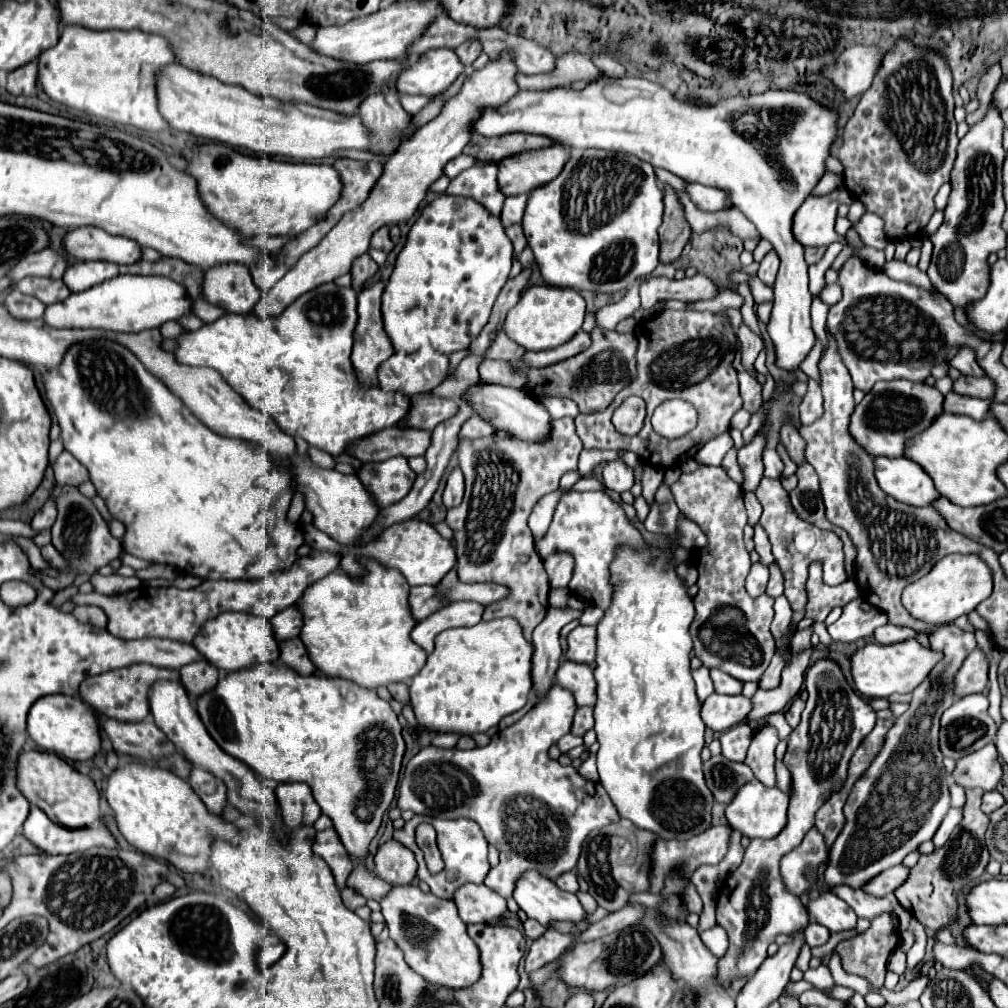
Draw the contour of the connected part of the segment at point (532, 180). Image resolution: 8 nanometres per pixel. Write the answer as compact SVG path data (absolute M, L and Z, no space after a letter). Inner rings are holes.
M561 142L545 150L527 150L525 154L509 156L497 162L497 184L505 196L531 194L535 188L557 178L569 156L569 148Z

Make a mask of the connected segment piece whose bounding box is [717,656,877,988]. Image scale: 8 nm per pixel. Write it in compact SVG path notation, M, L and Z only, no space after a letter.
M823 656L809 666L805 676L805 688L809 692L807 706L801 714L799 726L787 740L785 766L791 774L789 788L789 814L785 828L771 840L751 840L745 850L743 864L723 882L717 894L717 924L729 934L729 948L717 960L717 982L729 988L737 978L753 976L761 962L767 958L767 948L775 942L777 934L797 934L797 930L809 924L809 912L801 904L799 896L785 888L779 862L785 854L795 850L807 832L815 826L817 810L829 800L829 796L847 780L847 764L875 726L875 710L861 698L841 672L841 666Z

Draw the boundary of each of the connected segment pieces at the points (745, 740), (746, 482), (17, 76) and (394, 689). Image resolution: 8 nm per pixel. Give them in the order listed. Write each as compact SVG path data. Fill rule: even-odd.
M737 724L733 728L729 728L727 732L721 734L721 748L723 748L723 756L733 760L733 762L743 762L749 742L751 742L753 730L747 724Z
M757 434L751 444L739 448L737 452L737 462L743 470L743 492L755 492L759 486L759 480L763 478L763 462L761 462L761 452L765 448L765 438L763 434Z
M29 62L29 66L13 70L13 74L7 76L7 90L15 96L19 94L29 96L35 90L35 84L37 84L37 62Z
M393 682L387 688L397 702L409 702L409 686L405 682Z

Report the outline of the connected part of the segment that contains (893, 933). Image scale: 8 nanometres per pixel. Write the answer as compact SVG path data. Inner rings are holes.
M883 912L879 916L875 916L871 920L871 926L857 934L855 937L843 940L836 946L836 951L840 955L841 964L845 972L849 974L859 974L865 980L869 980L875 988L883 986L885 980L885 966L887 966L887 958L891 956L891 952L899 946L899 934L893 926L893 918L889 912Z

